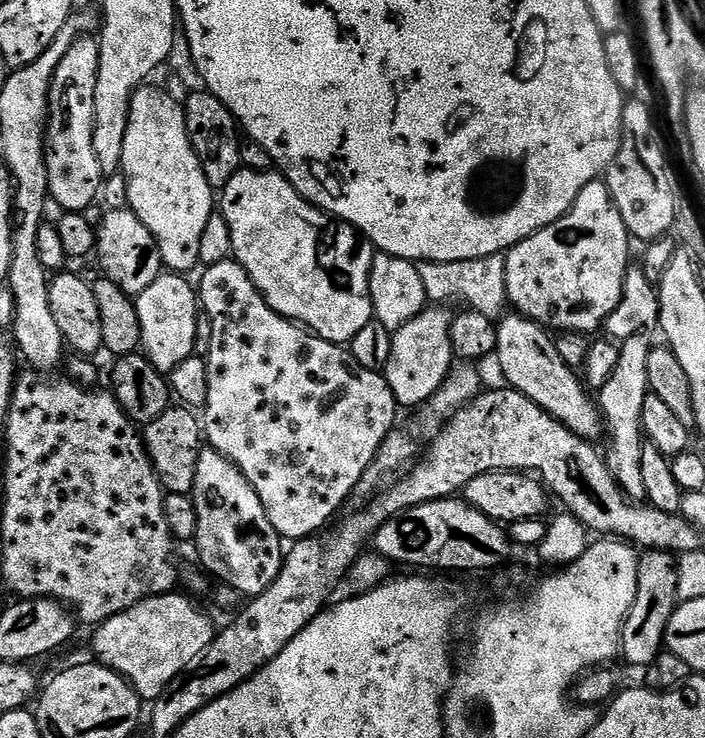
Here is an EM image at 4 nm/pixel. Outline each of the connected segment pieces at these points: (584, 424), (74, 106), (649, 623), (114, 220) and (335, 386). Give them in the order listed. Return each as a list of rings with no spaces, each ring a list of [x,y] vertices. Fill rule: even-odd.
[[[519,314],[505,315],[496,324],[498,346],[494,360],[500,363],[500,372],[505,376],[507,387],[526,394],[542,410],[546,410],[570,431],[585,438],[601,435],[602,417],[595,399],[592,400],[585,381],[558,354],[556,341],[543,324],[535,324]]]
[[[95,39],[74,42],[62,58],[48,92],[48,126],[44,157],[48,167],[48,195],[64,212],[84,212],[102,192],[100,163],[94,158],[94,86],[98,86],[100,46]]]
[[[645,551],[638,562],[638,590],[624,620],[622,656],[632,664],[653,664],[665,647],[664,635],[678,607],[677,557],[671,552]]]
[[[128,208],[105,211],[101,224],[96,229],[95,255],[100,256],[106,279],[117,284],[126,295],[133,298],[162,275],[164,268],[154,234],[150,234],[150,230],[146,230],[144,223]]]
[[[229,258],[217,264],[207,265],[203,269],[204,277],[198,280],[198,304],[203,315],[210,318],[213,338],[210,343],[210,354],[207,356],[208,377],[210,378],[210,394],[206,398],[202,409],[202,432],[207,443],[217,448],[222,455],[254,486],[258,498],[262,498],[262,506],[270,518],[270,526],[281,538],[288,542],[307,540],[309,536],[317,535],[321,530],[329,527],[328,519],[345,503],[351,501],[352,491],[358,486],[358,482],[364,477],[364,471],[374,462],[382,442],[397,427],[396,412],[398,405],[394,394],[390,390],[385,376],[374,370],[366,370],[366,366],[358,366],[358,362],[352,356],[347,347],[339,344],[331,344],[321,336],[309,332],[307,328],[296,323],[295,320],[287,320],[273,310],[264,301],[264,295],[254,286],[250,274],[235,259]]]

